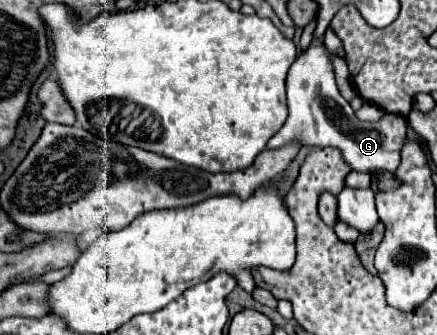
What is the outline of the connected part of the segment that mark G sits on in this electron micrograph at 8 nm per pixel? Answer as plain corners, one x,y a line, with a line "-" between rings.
314,38
310,42
310,46
300,52
300,56
294,60
294,64
288,70
288,78
286,78
286,92
288,92
288,108
290,108
290,116
286,120
286,124
278,130
278,134
274,134
270,138
270,148
282,148
286,144
298,142
300,146
318,146
318,148
338,148
344,162
356,170
356,172
370,172
374,168
380,170
388,170
394,172
398,168
398,152
402,142
406,140
406,120
398,118
394,114
384,114
384,118
380,122
362,122
356,118
356,112
352,110
352,106
348,104
348,100
344,100
338,92
336,86
336,78
334,78
334,66
330,60
330,54
324,48
324,38

